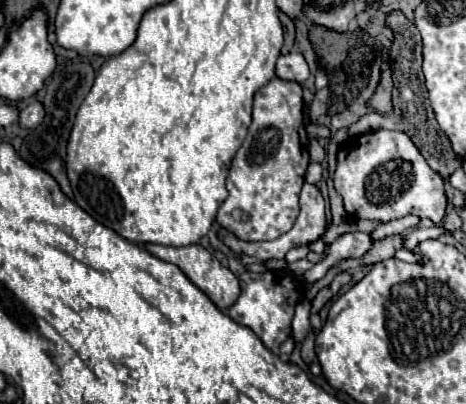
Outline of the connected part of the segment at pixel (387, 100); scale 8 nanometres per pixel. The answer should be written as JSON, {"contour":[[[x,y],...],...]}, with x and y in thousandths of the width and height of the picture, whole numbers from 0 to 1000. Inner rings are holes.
{"contour":[[[822,163],[822,198],[818,198],[818,208],[809,213],[809,228],[796,243],[796,267],[809,272],[813,282],[839,277],[839,183],[835,183],[835,163]]]}

